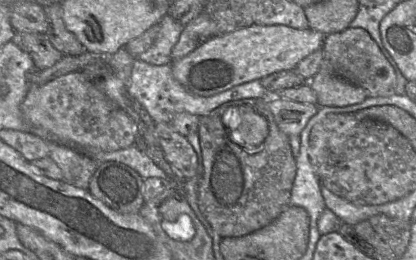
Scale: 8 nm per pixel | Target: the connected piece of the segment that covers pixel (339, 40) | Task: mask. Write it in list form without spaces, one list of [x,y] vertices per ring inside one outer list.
[[[349,27],[341,32],[326,35],[321,50],[329,71],[363,88],[368,97],[388,97],[396,94],[395,71],[366,30]]]

